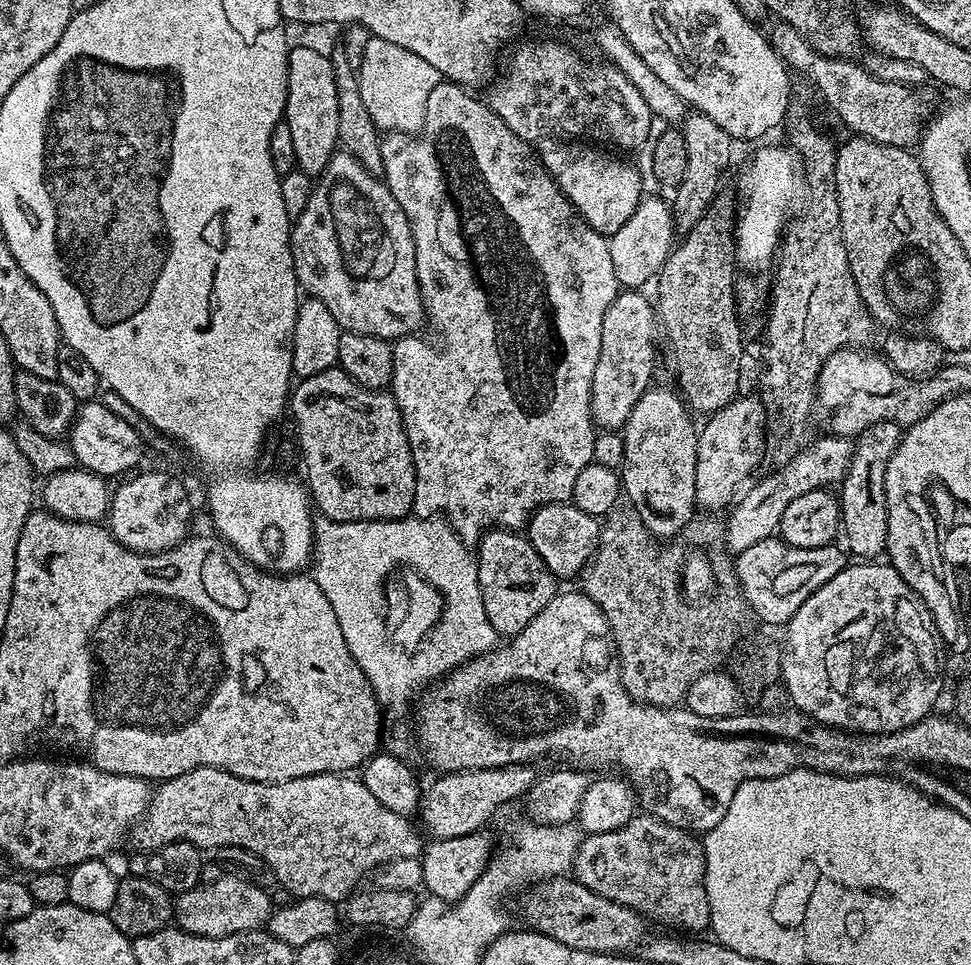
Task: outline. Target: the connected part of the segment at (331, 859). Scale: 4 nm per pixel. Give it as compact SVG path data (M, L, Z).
M195 768L186 774L178 774L178 778L170 778L163 781L153 791L152 801L148 803L148 809L144 811L144 817L136 821L134 829L134 837L136 836L135 847L140 850L151 850L161 848L175 840L189 840L190 843L196 845L201 850L211 850L221 848L222 846L234 846L242 850L250 850L254 854L258 854L270 866L275 883L281 884L288 892L293 892L293 897L317 896L318 898L326 898L333 902L343 902L361 887L360 879L369 872L375 873L382 864L389 864L392 860L398 858L406 858L407 856L419 857L422 852L422 839L416 833L416 828L411 823L409 817L399 816L394 810L388 810L386 806L382 806L382 802L378 802L378 798L374 798L374 794L370 794L370 790L366 790L363 779L356 780L352 774L341 774L339 772L323 772L322 774L314 774L313 776L303 776L302 778L290 778L289 780L279 780L278 782L258 782L257 780L243 780L234 774L230 774L221 768Z

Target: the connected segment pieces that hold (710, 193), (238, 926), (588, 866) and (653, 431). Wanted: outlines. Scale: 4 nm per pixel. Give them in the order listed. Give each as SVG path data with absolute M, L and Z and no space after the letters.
M695 110L685 115L682 131L686 146L686 170L680 187L674 192L676 196L674 224L681 233L685 234L695 227L721 191L720 172L726 171L728 163L732 160L734 141L730 134L726 134L726 130L722 130L722 126L718 126L718 122L714 122L714 118Z
M225 874L213 884L197 884L179 893L174 900L174 920L180 929L195 936L229 936L239 932L255 932L263 929L274 911L269 893L249 880Z
M637 814L633 816L630 822L626 822L626 826L622 826L618 830L610 830L606 834L594 834L593 836L585 835L579 841L576 847L576 855L574 857L574 876L581 884L585 884L590 890L594 890L594 894L602 894L602 898L610 898L617 900L622 906L632 908L639 912L641 916L649 921L662 920L666 924L677 924L680 928L689 928L689 933L700 934L700 932L709 927L712 923L712 915L710 914L710 906L708 905L708 895L706 894L706 886L704 885L704 846L703 843L693 833L683 832L680 828L670 826L666 822L662 822L657 816L649 816L647 814Z
M649 387L647 392L638 398L630 418L625 422L622 435L624 437L624 466L621 469L621 487L625 497L630 498L631 507L639 514L643 524L653 537L659 540L674 537L680 530L687 529L689 521L696 514L696 475L695 463L698 461L698 424L695 424L693 413L688 404L675 391L668 388Z

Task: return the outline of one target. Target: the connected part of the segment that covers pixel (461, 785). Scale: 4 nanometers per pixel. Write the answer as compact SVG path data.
M511 764L501 768L483 768L482 770L466 770L465 772L445 772L437 775L437 780L432 785L427 785L420 801L419 811L424 812L428 820L432 820L432 832L437 841L451 842L459 836L469 836L471 832L481 831L485 827L484 823L499 810L503 804L508 804L511 800L527 797L528 791L532 788L532 783L538 779L538 772L535 772L532 764Z

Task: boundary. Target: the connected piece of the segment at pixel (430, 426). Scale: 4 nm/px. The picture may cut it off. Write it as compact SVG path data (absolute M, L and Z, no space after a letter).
M451 82L434 86L420 131L411 135L388 132L380 144L384 163L382 179L390 194L394 194L394 202L402 206L414 238L420 303L424 305L430 324L432 320L440 335L440 345L423 340L420 334L401 336L392 344L394 370L390 391L402 414L416 471L412 512L417 520L444 519L462 543L476 546L489 530L523 529L532 513L542 506L571 501L578 473L592 463L598 431L592 423L592 383L594 366L598 366L598 354L602 350L602 318L622 285L614 274L608 240L602 233L595 232L565 198L564 192L544 169L537 149L529 141L518 138L518 134L514 134L514 130L510 130L510 126L506 126L506 122L502 122L502 118L498 118L483 99L475 100L468 92L471 91L467 87Z

